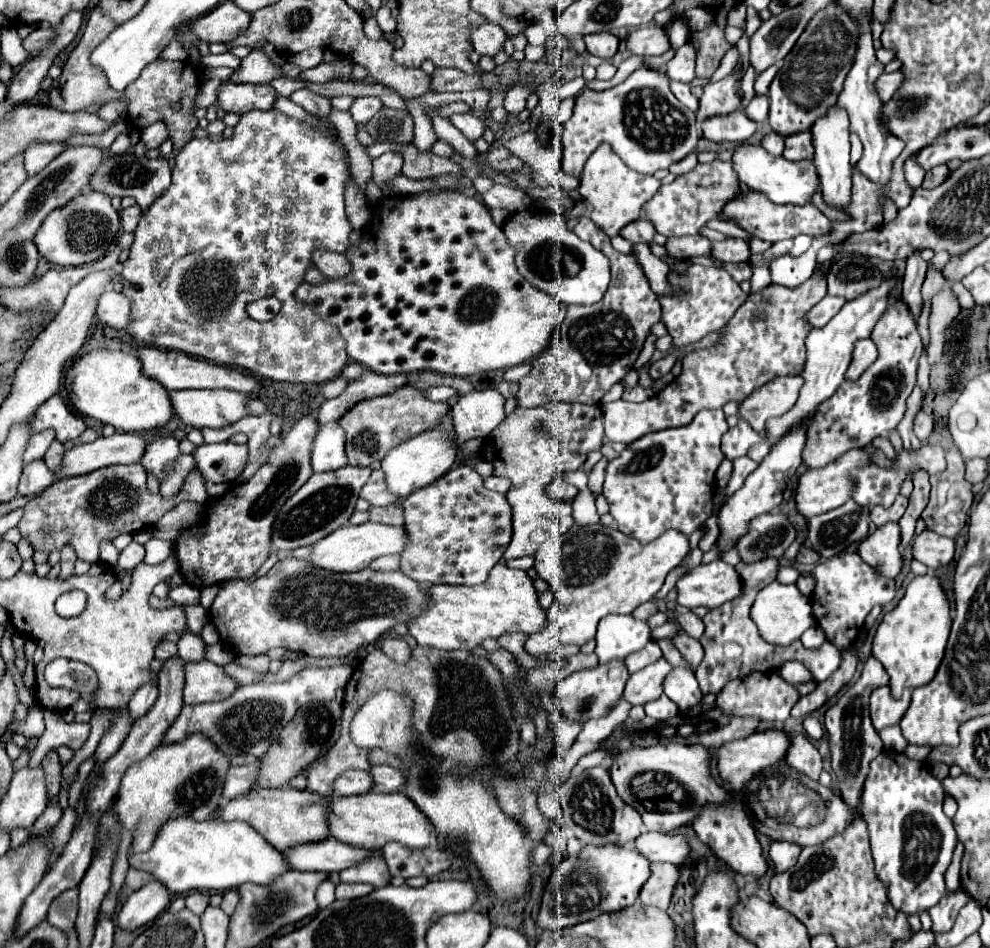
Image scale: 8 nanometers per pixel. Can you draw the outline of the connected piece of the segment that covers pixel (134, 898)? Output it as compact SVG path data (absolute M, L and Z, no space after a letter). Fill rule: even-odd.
M150 881L142 889L128 895L114 923L124 931L134 931L156 919L170 903L170 897L172 895L168 895L168 891L160 887L160 883Z

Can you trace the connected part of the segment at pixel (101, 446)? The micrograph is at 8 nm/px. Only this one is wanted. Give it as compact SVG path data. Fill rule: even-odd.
M114 433L112 437L98 437L92 443L72 447L64 453L64 471L60 477L74 477L96 471L108 465L138 463L146 451L148 441L138 433Z

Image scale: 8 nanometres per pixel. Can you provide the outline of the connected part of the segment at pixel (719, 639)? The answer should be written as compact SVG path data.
M762 559L762 561L755 563L740 561L736 565L736 569L740 569L740 575L744 577L742 595L716 607L716 609L710 609L706 613L706 617L702 619L706 625L706 631L700 637L700 643L706 651L706 655L704 655L704 661L696 667L696 679L700 683L700 689L704 691L704 695L706 693L720 693L726 687L726 683L730 683L732 679L750 675L752 671L760 671L760 673L774 671L782 663L792 661L792 659L806 663L806 667L812 669L812 675L816 681L824 681L840 665L840 651L836 651L836 647L832 647L828 641L820 649L804 649L800 641L796 641L788 647L776 647L776 645L770 645L764 639L760 639L758 629L750 619L750 607L752 607L758 591L762 587L770 585L772 581L776 581L778 567L780 567L778 559Z

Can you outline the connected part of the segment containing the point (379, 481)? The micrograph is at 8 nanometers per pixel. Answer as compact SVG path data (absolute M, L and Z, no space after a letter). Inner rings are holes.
M378 469L378 471L372 471L368 483L362 487L360 491L360 497L366 499L370 505L378 505L378 507L386 507L386 505L394 505L398 501L396 495L392 495L388 489L386 489L386 481L384 481L384 473Z

